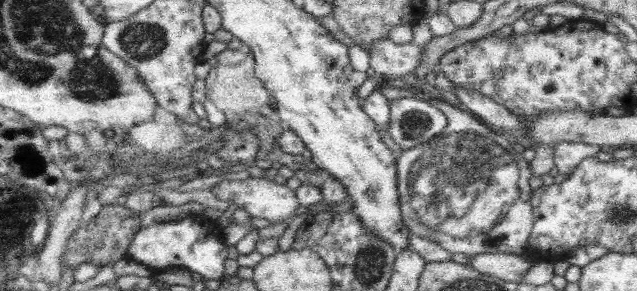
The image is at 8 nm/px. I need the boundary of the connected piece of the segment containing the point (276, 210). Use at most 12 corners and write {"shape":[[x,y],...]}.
{"shape":[[271,177],[223,179],[210,191],[253,217],[287,220],[296,190]]}

